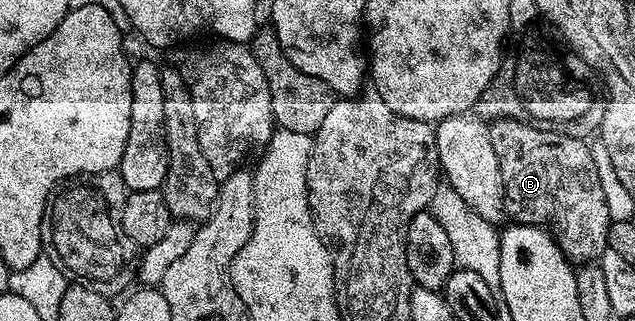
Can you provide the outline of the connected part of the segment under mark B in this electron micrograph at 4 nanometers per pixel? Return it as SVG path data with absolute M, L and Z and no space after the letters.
M522 120L492 121L489 124L489 137L491 146L495 146L495 154L499 158L499 174L503 178L505 191L505 212L513 215L512 219L519 224L547 225L563 254L574 265L584 266L600 261L609 247L611 221L603 186L600 185L601 172L593 161L593 152L588 148L588 143L579 138L555 134L545 128L524 124Z

